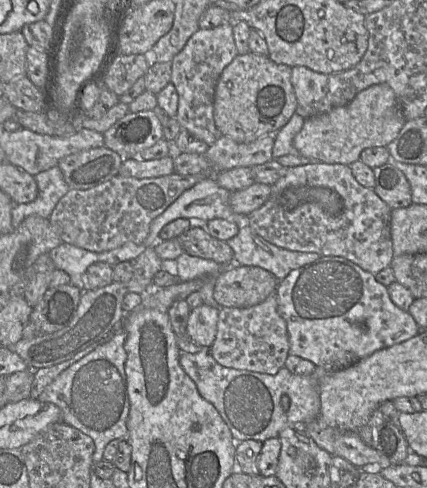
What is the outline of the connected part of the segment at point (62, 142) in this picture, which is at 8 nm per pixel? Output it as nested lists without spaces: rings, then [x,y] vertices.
[[[21,128],[18,131],[9,132],[8,142],[5,144],[5,154],[7,162],[35,176],[58,165],[58,162],[68,155],[103,146],[103,134],[86,128],[78,128],[76,133],[71,136],[50,136]]]

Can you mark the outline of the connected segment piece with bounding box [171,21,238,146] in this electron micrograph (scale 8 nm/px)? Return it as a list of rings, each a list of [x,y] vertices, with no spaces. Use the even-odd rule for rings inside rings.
[[[231,21],[215,28],[197,30],[171,62],[171,83],[178,93],[176,119],[182,128],[208,146],[214,144],[222,136],[213,117],[216,85],[224,68],[237,55]]]

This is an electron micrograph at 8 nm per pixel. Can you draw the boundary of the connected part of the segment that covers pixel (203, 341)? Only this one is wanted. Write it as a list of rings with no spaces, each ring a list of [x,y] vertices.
[[[202,304],[191,310],[187,336],[196,345],[210,348],[216,338],[220,309]]]

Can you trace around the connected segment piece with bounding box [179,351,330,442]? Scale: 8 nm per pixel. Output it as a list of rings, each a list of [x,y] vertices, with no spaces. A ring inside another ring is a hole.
[[[180,351],[179,364],[184,372],[193,380],[199,394],[211,403],[219,412],[221,418],[231,431],[235,442],[244,440],[256,440],[264,442],[267,439],[279,436],[282,429],[293,424],[307,424],[317,421],[320,415],[320,379],[328,374],[322,368],[315,368],[311,375],[297,375],[283,366],[275,375],[263,374],[247,370],[227,368],[218,364],[209,352],[201,351],[195,354]],[[287,395],[290,398],[290,408],[285,412],[280,404],[281,397]]]

